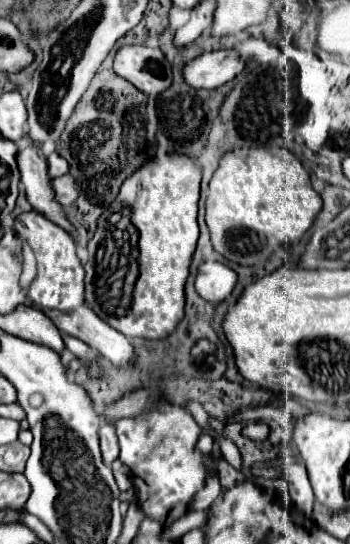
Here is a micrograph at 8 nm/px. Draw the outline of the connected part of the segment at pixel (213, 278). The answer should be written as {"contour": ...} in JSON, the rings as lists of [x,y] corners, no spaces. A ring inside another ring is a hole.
{"contour":[[[208,261],[198,271],[196,291],[208,303],[222,303],[232,295],[236,281],[238,275],[230,267],[216,261]]]}

